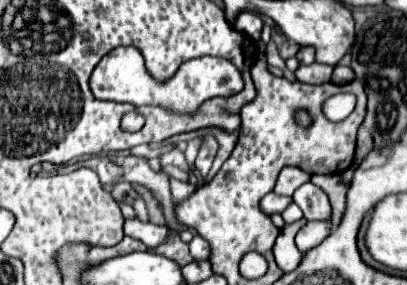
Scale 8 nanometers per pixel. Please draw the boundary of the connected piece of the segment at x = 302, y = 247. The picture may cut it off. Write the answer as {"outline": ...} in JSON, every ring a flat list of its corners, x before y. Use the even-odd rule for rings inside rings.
{"outline":[[330,220,328,222,306,222,296,234,296,246,304,254,318,246,330,234]]}

